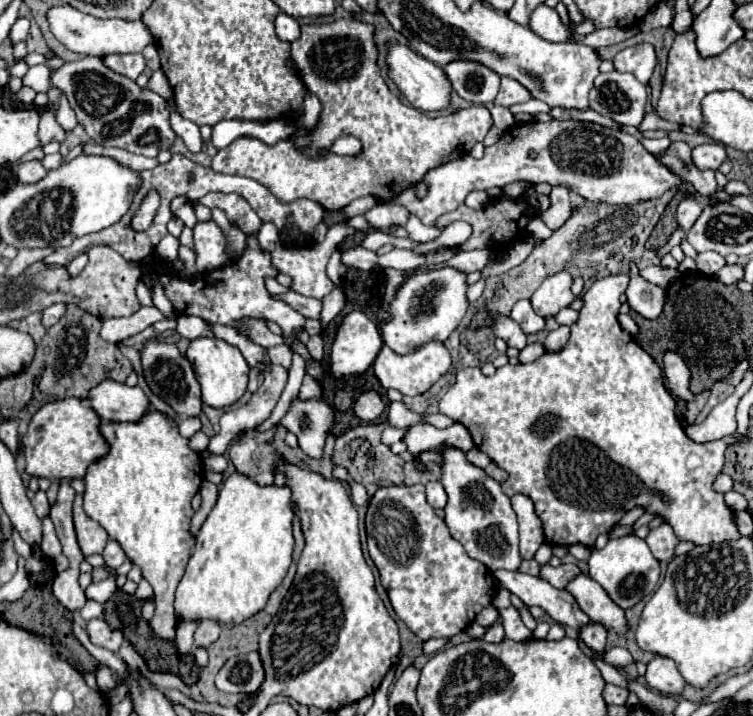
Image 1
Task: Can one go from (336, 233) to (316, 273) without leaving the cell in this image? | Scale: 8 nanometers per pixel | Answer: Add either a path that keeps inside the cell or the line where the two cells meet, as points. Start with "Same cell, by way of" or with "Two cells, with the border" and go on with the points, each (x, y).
Same cell, by way of (322, 253)

